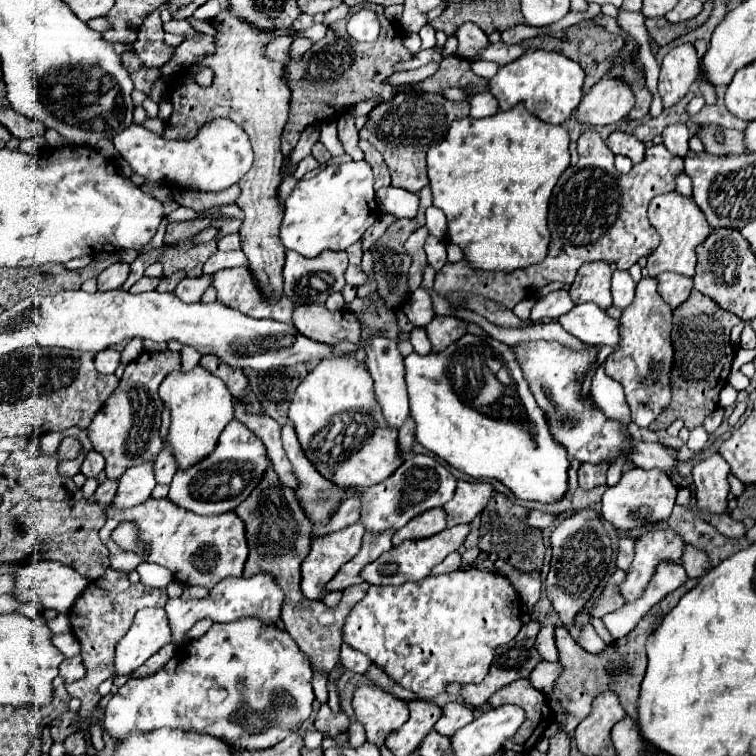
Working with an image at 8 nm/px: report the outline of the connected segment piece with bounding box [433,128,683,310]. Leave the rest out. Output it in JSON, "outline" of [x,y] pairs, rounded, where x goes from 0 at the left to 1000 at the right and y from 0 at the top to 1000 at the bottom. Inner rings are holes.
{"outline":[[[776,169],[769,177],[763,196],[766,196],[766,214],[761,220],[753,220],[742,230],[729,257],[729,270],[726,270],[729,323],[721,344],[679,360],[644,360],[636,354],[626,354],[618,344],[591,347],[575,362],[573,384],[599,410],[610,410],[612,405],[599,405],[594,399],[597,386],[634,389],[665,402],[668,407],[679,407],[692,394],[708,392],[708,386],[726,373],[739,370],[747,378],[755,378],[771,347],[784,347],[784,344],[800,344],[806,349],[816,347],[819,357],[832,357],[848,339],[861,336],[861,331],[872,325],[874,315],[858,294],[856,275],[869,257],[893,251],[890,233],[903,225],[903,209],[880,198],[877,190],[861,193],[856,196],[853,209],[845,217],[840,217],[832,230],[821,230],[811,217],[813,204],[800,193],[795,180],[784,169]]]}

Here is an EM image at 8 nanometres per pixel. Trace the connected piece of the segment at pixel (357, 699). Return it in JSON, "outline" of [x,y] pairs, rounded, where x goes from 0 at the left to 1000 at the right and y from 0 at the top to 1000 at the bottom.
{"outline":[[[475,907],[467,921],[467,939],[472,955],[485,968],[485,981],[504,987],[509,974],[530,963],[541,950],[538,929],[525,926],[520,918],[499,907]]]}

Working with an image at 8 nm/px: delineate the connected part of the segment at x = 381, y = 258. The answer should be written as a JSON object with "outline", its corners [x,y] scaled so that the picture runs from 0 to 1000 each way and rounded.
{"outline":[[[560,246],[554,254],[557,262],[557,272],[554,280],[549,286],[549,291],[522,291],[509,310],[499,317],[496,328],[493,328],[493,344],[496,344],[496,370],[499,370],[499,389],[504,392],[504,397],[509,399],[512,407],[517,410],[528,410],[528,405],[536,399],[536,394],[541,394],[541,389],[533,389],[536,378],[538,378],[538,357],[544,352],[544,341],[536,336],[533,331],[533,320],[541,315],[541,310],[549,304],[549,299],[560,299],[562,296],[562,278],[573,270],[573,257],[567,246]]]}

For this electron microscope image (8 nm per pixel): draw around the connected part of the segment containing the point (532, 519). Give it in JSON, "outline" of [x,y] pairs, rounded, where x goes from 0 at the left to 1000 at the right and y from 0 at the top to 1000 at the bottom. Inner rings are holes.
{"outline":[[[702,675],[697,683],[697,693],[710,696],[710,698],[726,698],[737,688],[737,680],[716,677],[716,675]]]}

